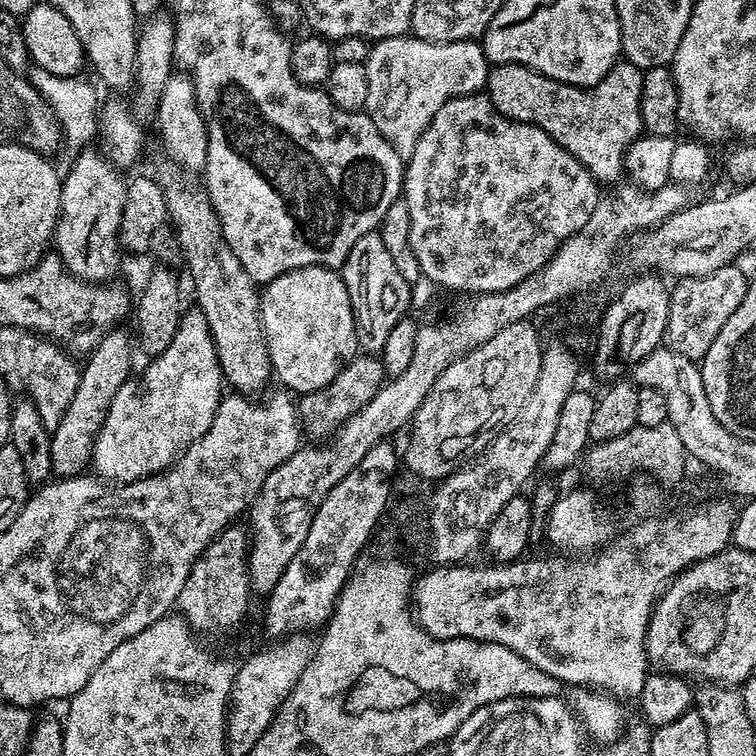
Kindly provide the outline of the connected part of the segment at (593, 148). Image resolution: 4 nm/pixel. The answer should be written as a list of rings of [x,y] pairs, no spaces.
[[[618,62],[592,88],[560,84],[521,64],[497,64],[488,69],[486,98],[497,112],[523,124],[538,126],[558,142],[594,179],[619,181],[625,175],[624,155],[644,132],[640,113],[644,72],[638,66]]]

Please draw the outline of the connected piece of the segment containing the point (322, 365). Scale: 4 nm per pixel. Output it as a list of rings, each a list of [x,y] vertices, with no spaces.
[[[320,266],[290,270],[269,284],[260,292],[260,320],[264,324],[264,337],[270,354],[275,379],[281,380],[283,387],[292,394],[303,394],[322,390],[343,369],[345,364],[357,355],[356,319],[352,313],[350,294],[339,271]]]

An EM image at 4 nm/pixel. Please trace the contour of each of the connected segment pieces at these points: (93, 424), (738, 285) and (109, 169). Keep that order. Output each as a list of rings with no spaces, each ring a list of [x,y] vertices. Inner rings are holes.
[[[113,330],[104,335],[98,342],[98,346],[92,352],[87,353],[86,359],[80,368],[80,381],[78,382],[77,392],[73,400],[67,406],[62,420],[58,423],[56,429],[51,431],[52,441],[50,442],[50,458],[52,459],[52,473],[58,478],[67,478],[70,476],[81,475],[91,463],[92,450],[95,444],[96,436],[100,433],[102,422],[110,410],[110,402],[114,402],[114,394],[133,375],[132,369],[132,348],[134,352],[134,340],[131,335],[128,336],[124,330]]]
[[[731,263],[710,274],[681,276],[671,285],[668,297],[670,314],[666,318],[663,347],[674,350],[674,354],[682,354],[682,358],[703,361],[710,346],[714,346],[714,338],[718,338],[722,326],[730,322],[730,314],[734,314],[734,310],[742,306],[742,298],[746,298],[749,277],[736,267]]]
[[[88,146],[82,152],[75,153],[76,161],[72,169],[62,176],[60,186],[60,210],[56,217],[56,235],[54,248],[65,268],[80,280],[89,282],[108,282],[113,279],[116,267],[120,264],[122,249],[120,247],[120,219],[122,218],[122,206],[126,202],[126,190],[128,189],[125,177],[121,169],[108,161],[103,151]]]

